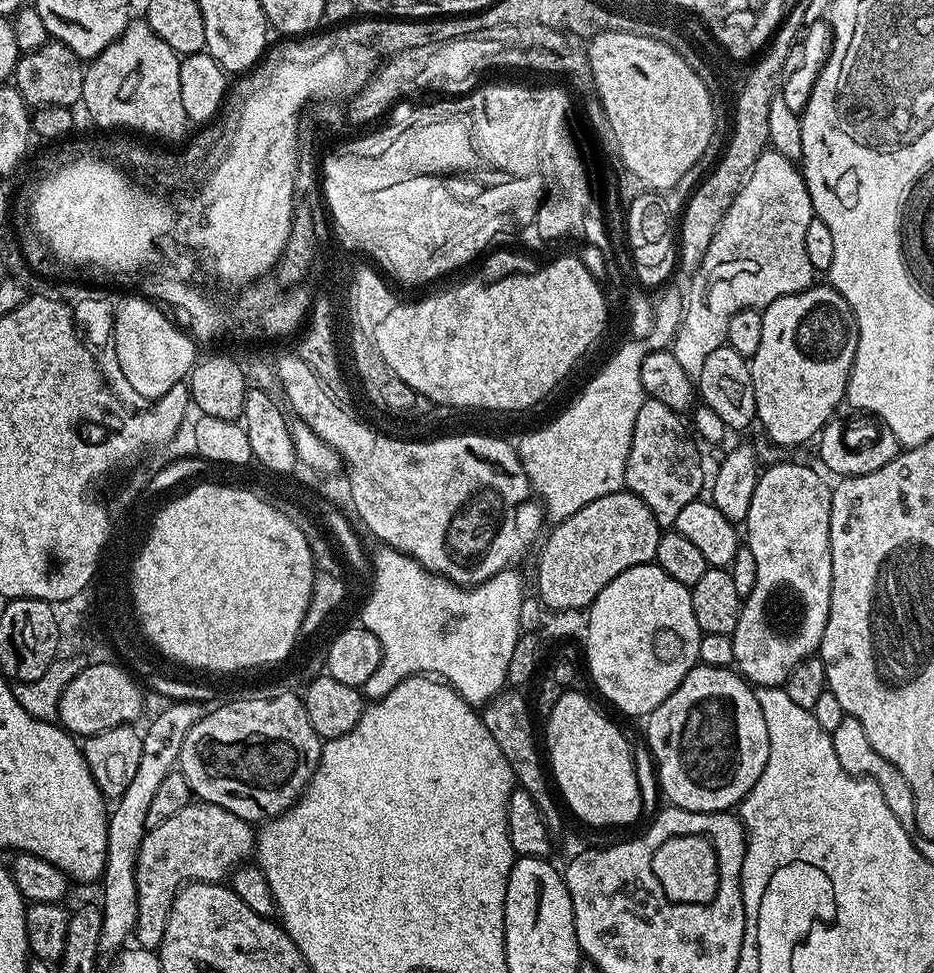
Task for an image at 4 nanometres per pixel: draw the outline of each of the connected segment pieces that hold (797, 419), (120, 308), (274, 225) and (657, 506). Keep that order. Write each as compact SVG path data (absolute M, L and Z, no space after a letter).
M827 283L786 294L763 309L762 342L750 358L756 420L764 432L776 444L792 448L795 444L815 441L825 424L833 419L836 407L846 400L850 370L854 366L854 354L858 346L858 326L846 298Z
M124 296L114 307L112 349L120 372L133 392L146 402L154 402L181 383L198 359L198 346L150 301L140 296Z
M331 52L326 54L313 66L313 68L284 68L284 73L281 76L276 76L274 86L270 90L260 92L260 97L257 100L252 100L252 105L244 108L244 120L242 122L242 130L236 132L236 144L234 146L234 155L228 156L228 161L220 164L220 172L215 172L212 176L212 184L206 188L202 186L194 192L192 201L189 202L178 216L178 224L184 228L184 240L196 252L201 252L204 256L209 256L210 259L216 260L216 272L228 284L238 284L237 286L245 286L257 281L260 276L266 275L271 271L281 260L284 253L284 248L287 246L287 240L290 238L293 208L298 201L296 192L296 168L299 165L300 152L300 130L302 120L300 120L300 111L304 107L311 105L313 100L323 101L325 98L331 97L331 92L340 92L348 84L348 60L349 57L342 52Z
M645 399L638 410L638 418L634 418L634 434L630 438L630 454L624 475L625 487L650 506L651 513L662 528L673 527L679 511L697 499L703 493L703 484L704 487L706 484L700 452L684 420L685 417L670 410L670 406L650 399Z

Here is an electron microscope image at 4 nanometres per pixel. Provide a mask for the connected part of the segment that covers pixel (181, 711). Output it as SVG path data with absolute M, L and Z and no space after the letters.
M172 702L153 718L148 729L141 735L141 757L138 770L131 779L130 786L119 799L111 805L106 834L106 862L102 880L104 879L104 902L100 947L106 953L115 953L129 943L136 931L138 918L138 886L136 885L136 863L138 850L148 831L146 814L150 810L150 802L158 786L162 786L162 778L170 774L179 765L182 742L186 734L204 717L205 709L199 703Z

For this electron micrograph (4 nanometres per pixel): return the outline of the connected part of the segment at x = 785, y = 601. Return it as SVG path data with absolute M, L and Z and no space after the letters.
M772 464L759 473L754 486L754 494L750 500L749 514L746 521L748 528L748 540L746 536L746 546L750 554L754 554L754 562L758 569L758 574L754 578L754 590L743 597L740 605L740 617L738 626L734 626L732 631L732 641L734 642L735 667L741 676L753 686L762 688L779 688L788 683L788 675L808 656L817 655L822 634L826 630L826 622L830 614L830 586L832 585L832 559L830 558L830 502L832 501L832 488L818 473L812 468L807 468L804 464Z

